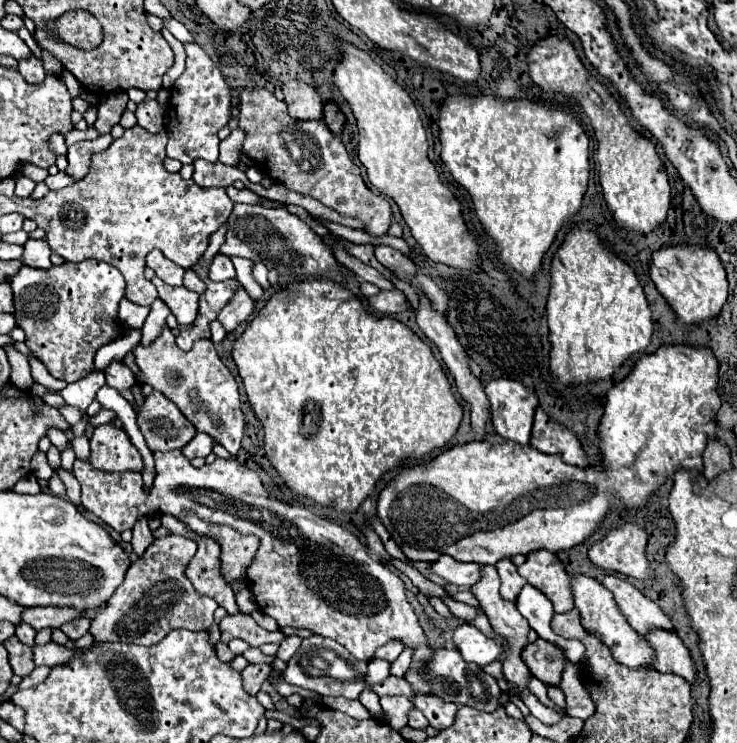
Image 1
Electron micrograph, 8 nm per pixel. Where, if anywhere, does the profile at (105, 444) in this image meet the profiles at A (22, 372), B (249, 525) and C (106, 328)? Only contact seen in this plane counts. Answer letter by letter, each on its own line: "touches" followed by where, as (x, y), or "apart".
A: apart
B: touches (111, 471)
C: apart

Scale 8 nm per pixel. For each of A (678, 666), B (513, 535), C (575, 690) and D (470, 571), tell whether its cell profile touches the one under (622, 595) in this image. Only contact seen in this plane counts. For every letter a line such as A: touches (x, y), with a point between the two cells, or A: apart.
A: touches (659, 629)
B: apart
C: apart
D: apart

